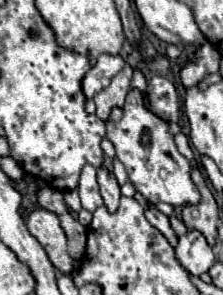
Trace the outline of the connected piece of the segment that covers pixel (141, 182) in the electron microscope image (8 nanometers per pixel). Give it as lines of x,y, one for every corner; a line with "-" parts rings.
136,89
128,93
122,119
116,123
106,123
106,137
116,147
116,157
124,163
126,173
138,193
142,193
152,203
170,203
172,207
198,203
200,193
190,179
190,163
178,153
174,137
168,133
168,123
150,113
144,107
144,97

